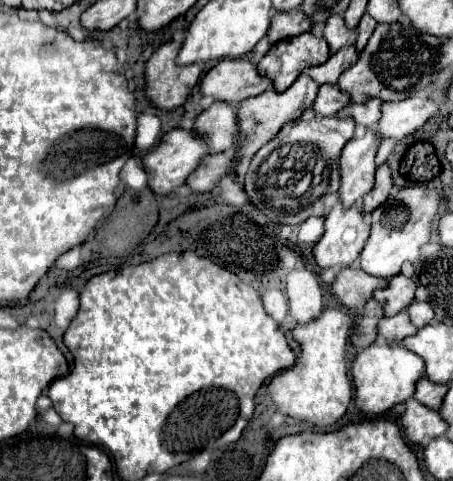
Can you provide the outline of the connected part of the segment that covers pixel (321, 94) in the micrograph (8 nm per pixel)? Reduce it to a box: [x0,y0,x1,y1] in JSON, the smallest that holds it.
[313,86,349,116]

